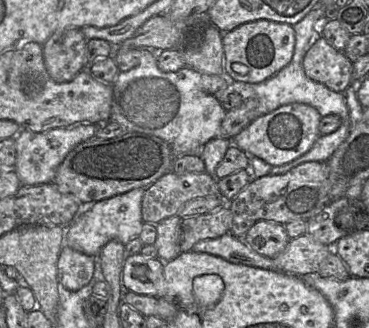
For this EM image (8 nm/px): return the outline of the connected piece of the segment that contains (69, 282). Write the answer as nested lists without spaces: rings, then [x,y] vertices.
[[[63,246],[57,262],[58,282],[67,290],[77,291],[94,277],[96,257]]]

